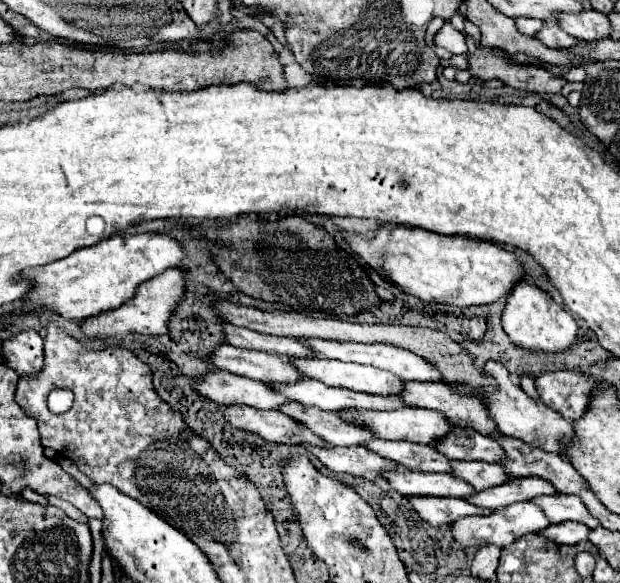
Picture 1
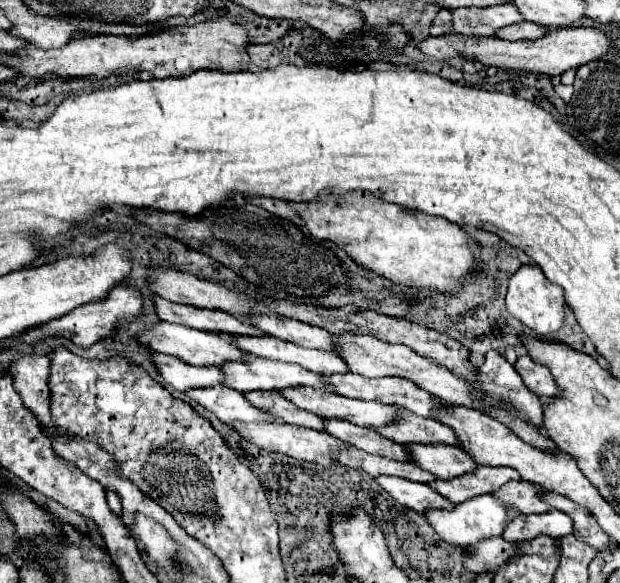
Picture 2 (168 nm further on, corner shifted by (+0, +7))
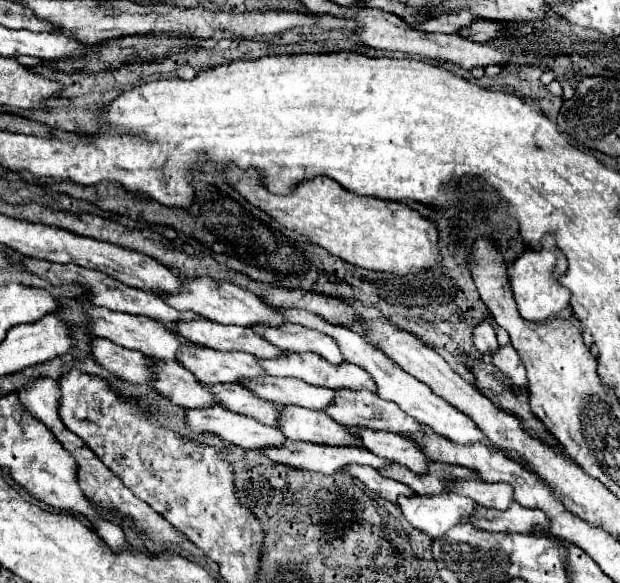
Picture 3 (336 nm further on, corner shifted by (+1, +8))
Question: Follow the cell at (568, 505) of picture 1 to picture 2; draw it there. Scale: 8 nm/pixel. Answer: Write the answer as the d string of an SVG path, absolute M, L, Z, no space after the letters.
M510 481L506 485L502 485L502 489L498 489L498 493L494 493L496 497L502 497L502 501L508 501L510 505L522 509L522 513L548 513L552 511L552 507L542 499L542 493L546 493L546 489L542 485L534 485L528 481Z

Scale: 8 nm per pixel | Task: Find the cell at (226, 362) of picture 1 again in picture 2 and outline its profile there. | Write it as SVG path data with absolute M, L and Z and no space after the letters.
M164 321L154 325L154 329L140 333L138 341L156 353L174 355L190 365L216 365L216 367L220 367L226 361L246 361L246 363L250 361L250 355L244 353L242 349L238 349L234 343L230 343L226 335L206 333L206 331L198 331L198 329L190 329L190 327L182 327L182 325L174 325L174 323L164 323Z

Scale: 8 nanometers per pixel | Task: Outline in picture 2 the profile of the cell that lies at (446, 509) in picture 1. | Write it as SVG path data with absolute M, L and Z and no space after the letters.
M380 475L378 485L382 485L384 491L388 491L400 505L410 507L418 513L426 513L428 509L454 509L454 503L450 503L446 497L442 497L438 491L434 491L430 485L422 483L410 483L406 479L398 477L386 477Z

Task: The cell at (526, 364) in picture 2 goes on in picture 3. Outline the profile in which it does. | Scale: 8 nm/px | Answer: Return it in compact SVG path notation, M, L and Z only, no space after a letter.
M507 344L507 346L501 346L497 348L495 352L491 352L491 358L493 358L493 364L505 372L515 384L519 386L527 386L527 376L525 376L525 366L521 364L521 358L517 354L517 350Z

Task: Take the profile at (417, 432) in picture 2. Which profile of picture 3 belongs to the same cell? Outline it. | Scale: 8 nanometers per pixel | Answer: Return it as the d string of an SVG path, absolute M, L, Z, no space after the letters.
M339 388L335 390L335 398L329 404L329 408L325 408L325 412L329 416L333 416L333 420L337 420L343 426L351 426L351 428L373 428L373 430L387 430L387 432L417 432L421 428L425 428L423 424L419 424L417 420L413 420L411 416L407 416L405 412L401 412L397 408L397 404L381 400L377 394L363 390L363 392L351 392L349 388Z

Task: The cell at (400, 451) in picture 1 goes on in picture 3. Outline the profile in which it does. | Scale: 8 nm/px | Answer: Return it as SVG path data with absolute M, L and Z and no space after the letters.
M281 406L277 428L289 440L303 440L303 442L327 444L327 446L339 446L339 444L361 446L357 436L349 432L345 426L337 424L325 412L317 412L309 408Z

